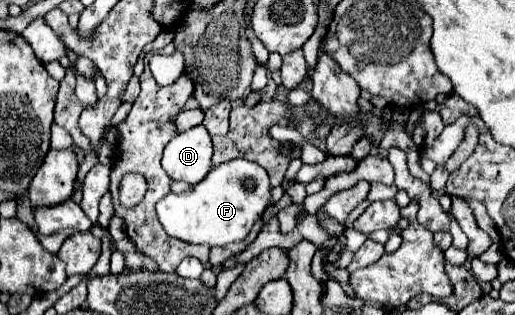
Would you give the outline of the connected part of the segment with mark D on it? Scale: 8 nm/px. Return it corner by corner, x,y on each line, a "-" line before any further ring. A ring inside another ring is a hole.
204,126
180,132
164,150
162,168
172,180
198,184
212,170
212,136

